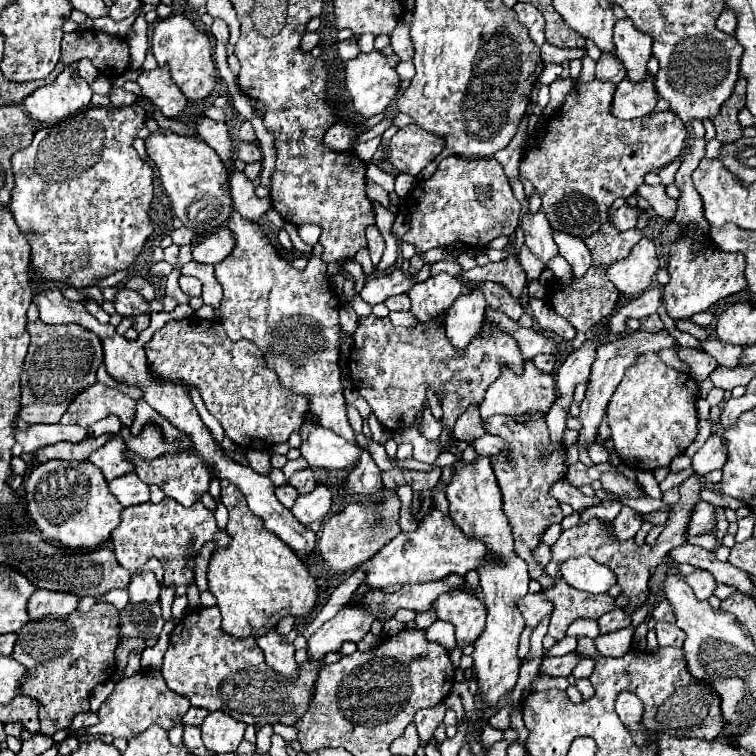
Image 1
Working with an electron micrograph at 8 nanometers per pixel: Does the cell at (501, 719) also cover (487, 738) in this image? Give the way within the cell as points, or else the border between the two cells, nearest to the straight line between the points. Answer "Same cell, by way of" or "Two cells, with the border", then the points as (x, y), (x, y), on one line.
Two cells, with the border (487, 721), (493, 728), (501, 729), (503, 731)

